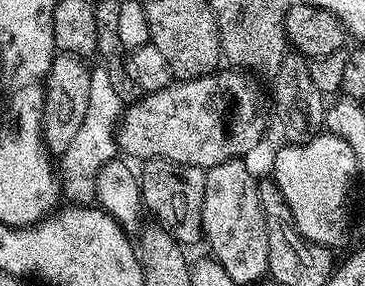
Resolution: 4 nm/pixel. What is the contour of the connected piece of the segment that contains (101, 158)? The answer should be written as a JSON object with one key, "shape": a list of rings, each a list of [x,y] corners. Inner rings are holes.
{"shape":[[[102,67],[91,70],[90,79],[90,104],[86,107],[86,119],[82,119],[82,127],[78,127],[78,135],[70,142],[70,147],[59,154],[58,169],[62,174],[62,189],[69,202],[80,207],[88,207],[93,204],[94,190],[96,188],[96,176],[106,163],[110,163],[118,153],[116,144],[116,131],[122,116],[122,106],[118,95],[114,95],[114,86],[106,71]]]}

